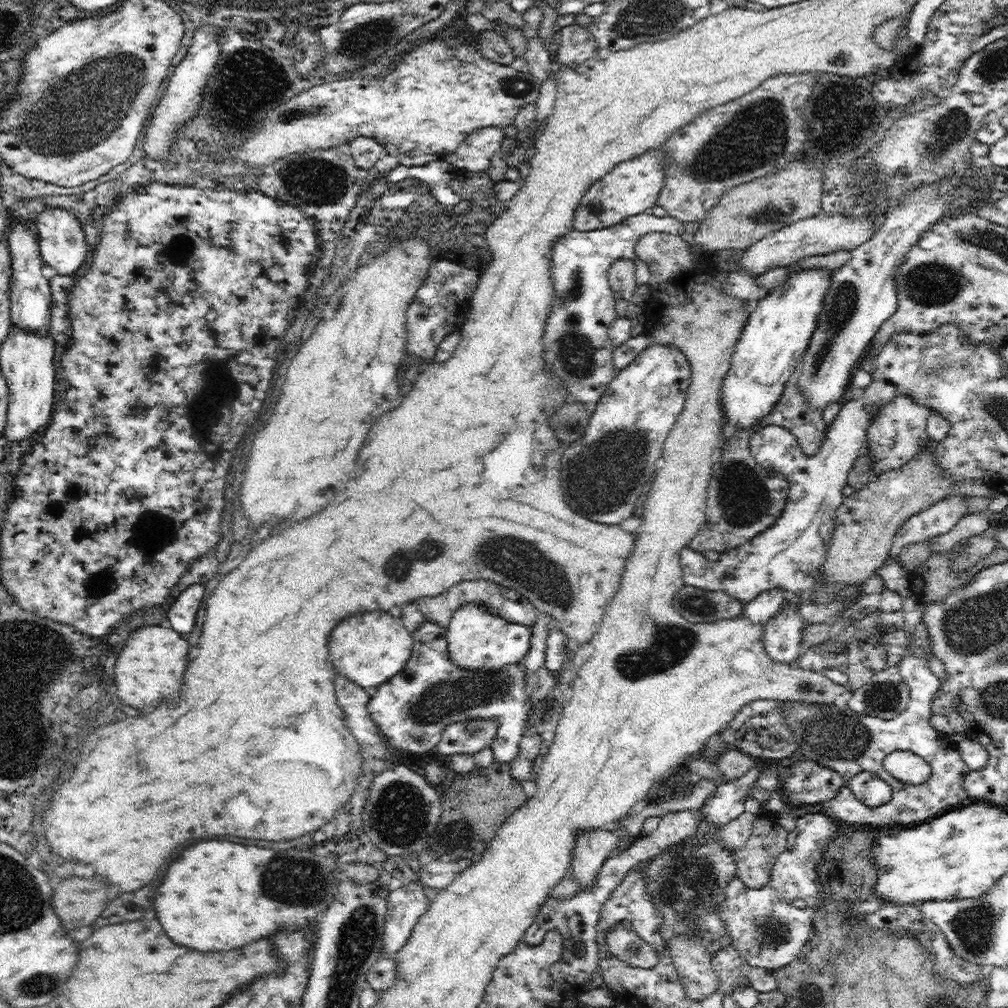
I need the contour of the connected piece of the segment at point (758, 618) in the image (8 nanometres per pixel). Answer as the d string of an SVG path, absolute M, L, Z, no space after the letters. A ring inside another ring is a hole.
M780 588L762 591L754 600L744 604L744 615L754 624L765 625L785 604L787 594Z

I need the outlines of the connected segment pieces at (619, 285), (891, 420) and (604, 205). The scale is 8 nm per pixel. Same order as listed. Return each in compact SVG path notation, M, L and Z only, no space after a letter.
M618 259L609 268L609 282L616 294L615 310L619 317L627 316L627 307L635 290L635 266L630 259Z
M900 395L881 406L868 427L867 444L862 453L872 457L872 478L878 478L886 471L903 467L931 442L926 426L932 410L914 402L908 395Z
M650 148L642 156L630 158L613 166L604 178L592 184L580 198L574 212L574 230L600 230L644 211L649 212L652 206L657 204L665 183L664 155L662 148Z

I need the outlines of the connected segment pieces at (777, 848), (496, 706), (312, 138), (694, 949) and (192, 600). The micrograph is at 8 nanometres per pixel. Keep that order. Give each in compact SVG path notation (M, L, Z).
M764 808L755 814L754 828L752 828L750 840L738 852L734 853L737 877L748 888L762 888L762 886L766 886L770 882L770 874L778 856L786 851L788 833L788 831L782 828L778 815L770 811L766 812Z
M426 621L412 634L413 649L406 666L388 682L384 682L376 689L368 703L368 712L376 723L379 731L385 736L387 744L400 753L424 754L434 750L440 742L443 730L453 722L464 719L488 718L498 721L498 730L492 740L493 760L499 763L509 763L516 758L520 748L521 738L524 736L528 713L531 706L531 693L527 692L527 676L523 664L508 664L502 670L468 670L456 666L449 657L447 629L433 622Z
M438 38L423 41L414 46L412 50L404 52L396 62L394 62L394 70L388 70L388 74L384 78L372 78L372 80L366 80L366 78L356 78L356 74L351 76L340 76L332 82L322 82L320 86L308 86L305 88L304 94L300 94L298 97L290 99L288 104L282 104L274 110L270 110L264 118L264 128L260 132L256 132L254 136L250 136L250 140L246 140L240 150L228 150L230 158L234 158L238 161L244 161L244 165L252 166L270 166L274 160L286 156L286 154L294 154L294 152L306 152L306 150L324 150L324 148L332 148L332 146L338 146L342 142L350 142L354 140L356 136L368 136L373 138L383 146L383 152L388 154L394 154L398 158L400 164L404 166L424 166L428 162L434 162L441 157L447 157L453 153L459 144L465 139L470 132L478 130L478 128L486 128L486 126L498 126L498 128L506 128L506 126L513 124L516 114L520 112L520 109L525 108L527 105L535 105L537 103L539 88L541 85L538 80L530 72L522 72L515 70L510 65L500 64L494 62L485 56L482 56L479 47L476 47L469 43L460 43L459 41L439 41Z
M678 934L672 936L667 947L689 1000L702 1002L720 990L720 978L711 965L712 955L697 940Z
M194 583L180 593L168 612L168 620L172 628L180 634L192 632L196 624L196 612L200 610L202 596L204 596L205 585Z

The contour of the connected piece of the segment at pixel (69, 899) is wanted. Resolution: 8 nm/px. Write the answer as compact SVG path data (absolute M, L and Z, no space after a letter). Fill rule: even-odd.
M63 878L53 890L53 909L66 933L97 925L108 900L108 882L92 878Z

